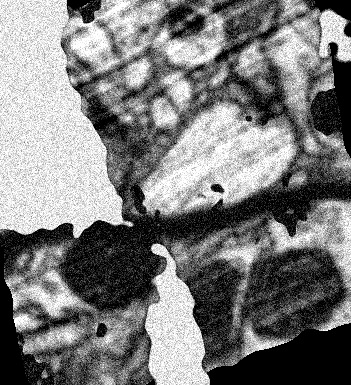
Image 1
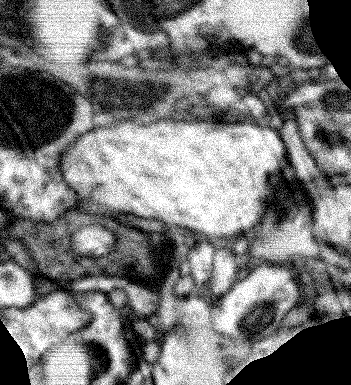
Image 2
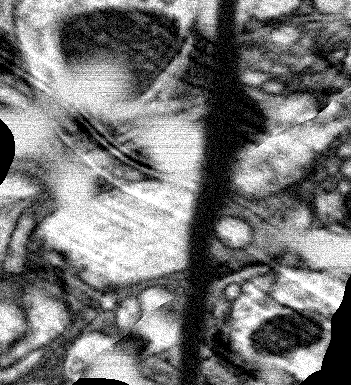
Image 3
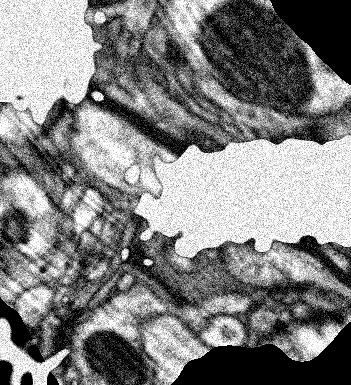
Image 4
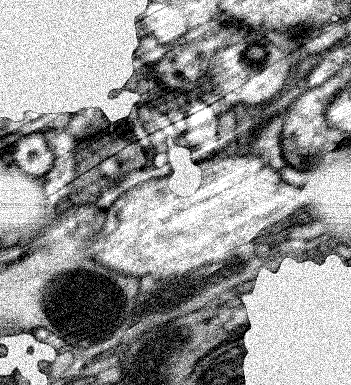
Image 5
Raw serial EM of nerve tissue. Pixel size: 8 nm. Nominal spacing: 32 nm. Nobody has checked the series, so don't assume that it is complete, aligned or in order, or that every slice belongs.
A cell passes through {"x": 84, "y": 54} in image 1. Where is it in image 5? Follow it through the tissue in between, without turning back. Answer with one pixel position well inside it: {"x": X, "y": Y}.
{"x": 165, "y": 21}

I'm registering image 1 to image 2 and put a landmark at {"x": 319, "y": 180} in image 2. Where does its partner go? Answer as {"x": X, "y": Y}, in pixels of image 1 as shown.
{"x": 300, "y": 85}

